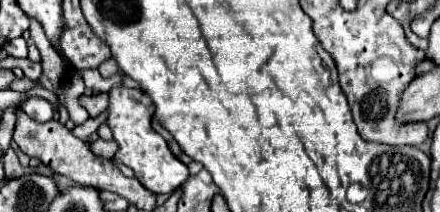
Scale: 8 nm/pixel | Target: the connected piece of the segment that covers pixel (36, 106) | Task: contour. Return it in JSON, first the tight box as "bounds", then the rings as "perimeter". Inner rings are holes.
{"bounds":[20,97,52,123],"perimeter":[[[30,97],[30,99],[24,99],[20,103],[20,109],[34,121],[38,123],[46,123],[52,119],[52,105],[46,101],[46,99],[40,99],[40,97]]]}

